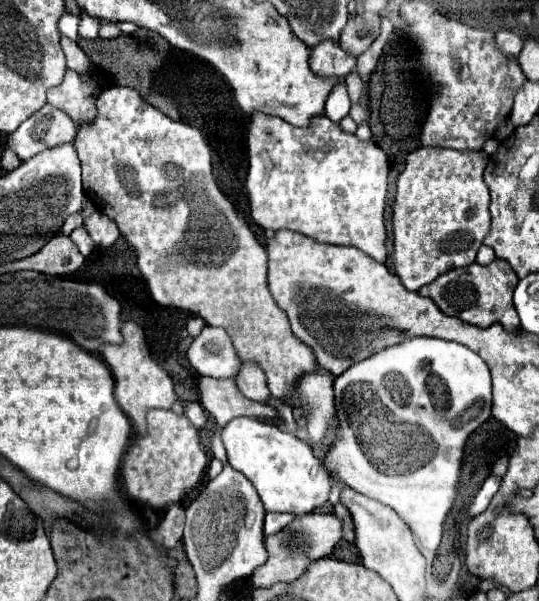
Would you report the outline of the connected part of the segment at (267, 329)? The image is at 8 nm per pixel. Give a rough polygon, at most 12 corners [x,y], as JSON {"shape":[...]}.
{"shape":[[108,86],[74,148],[160,306],[290,406],[318,370],[200,130]]}

